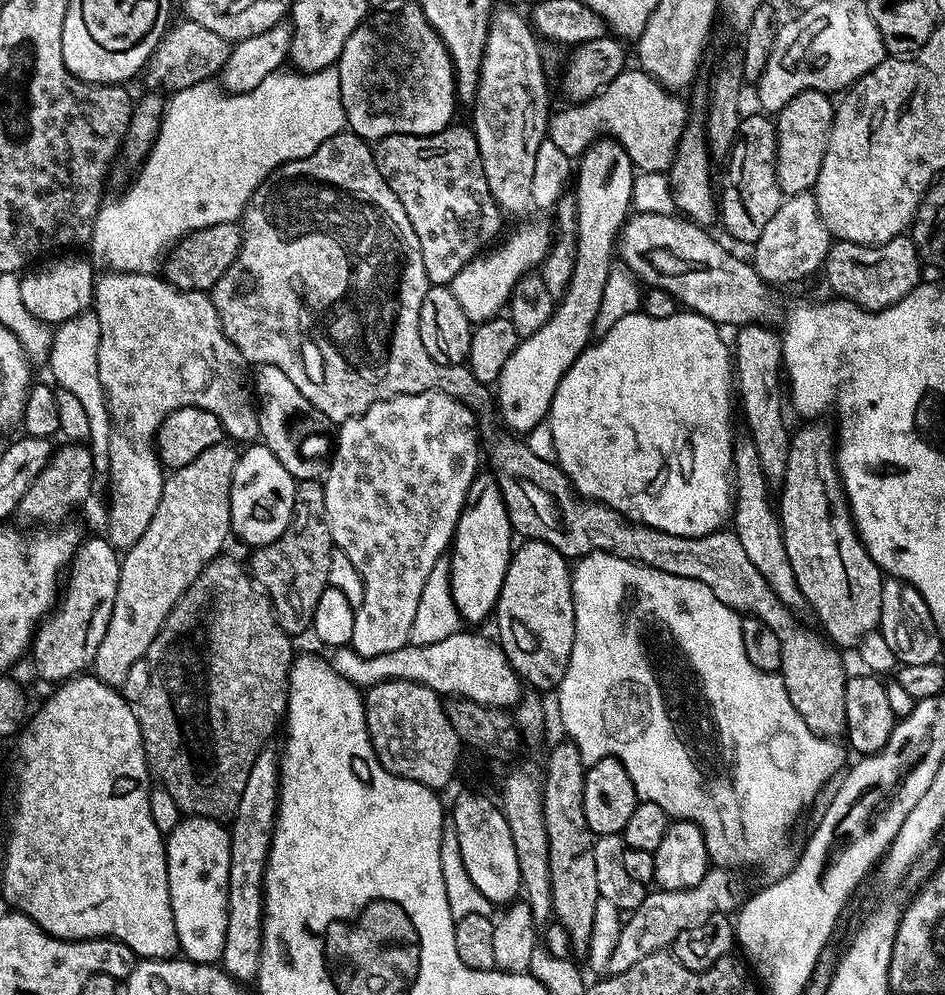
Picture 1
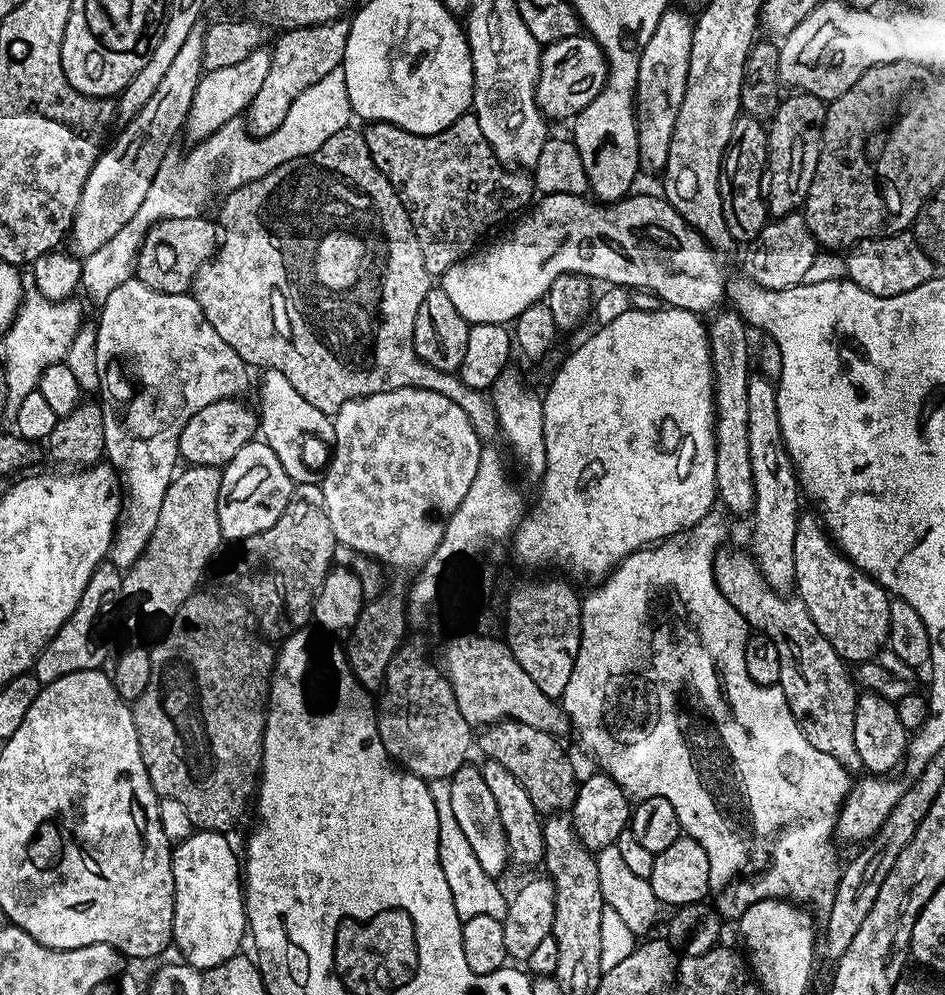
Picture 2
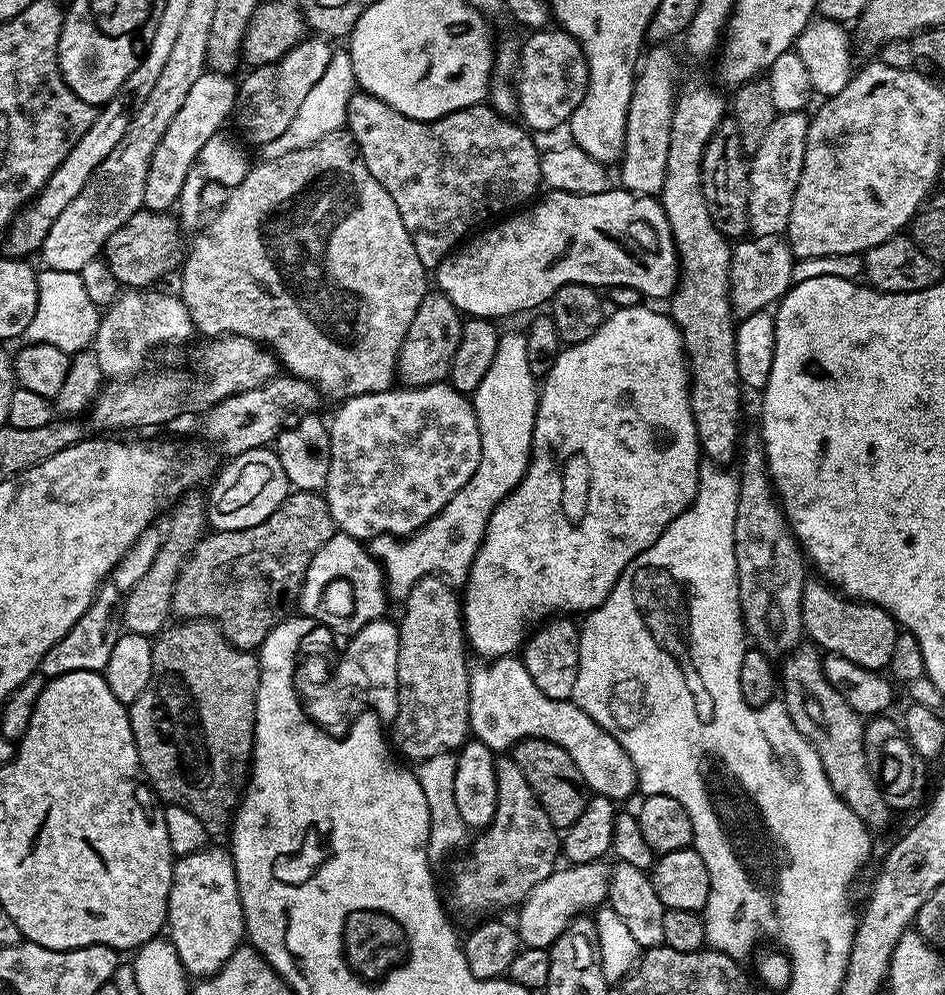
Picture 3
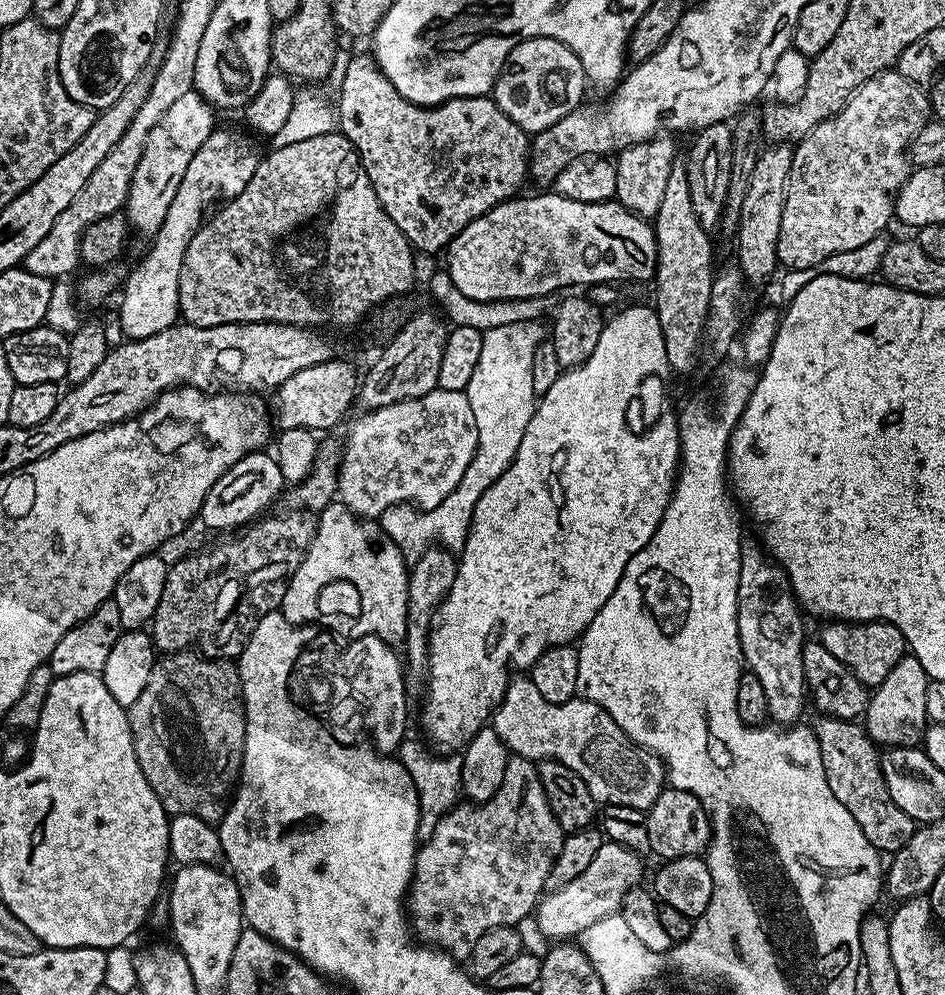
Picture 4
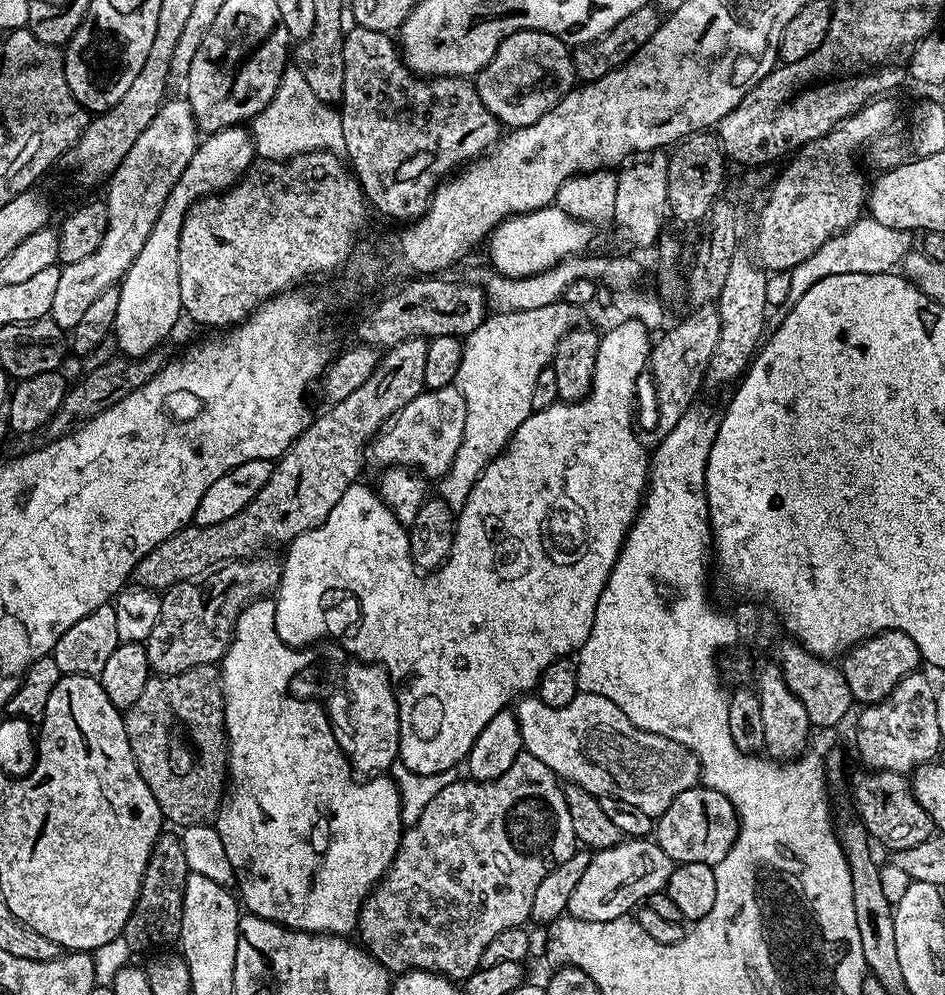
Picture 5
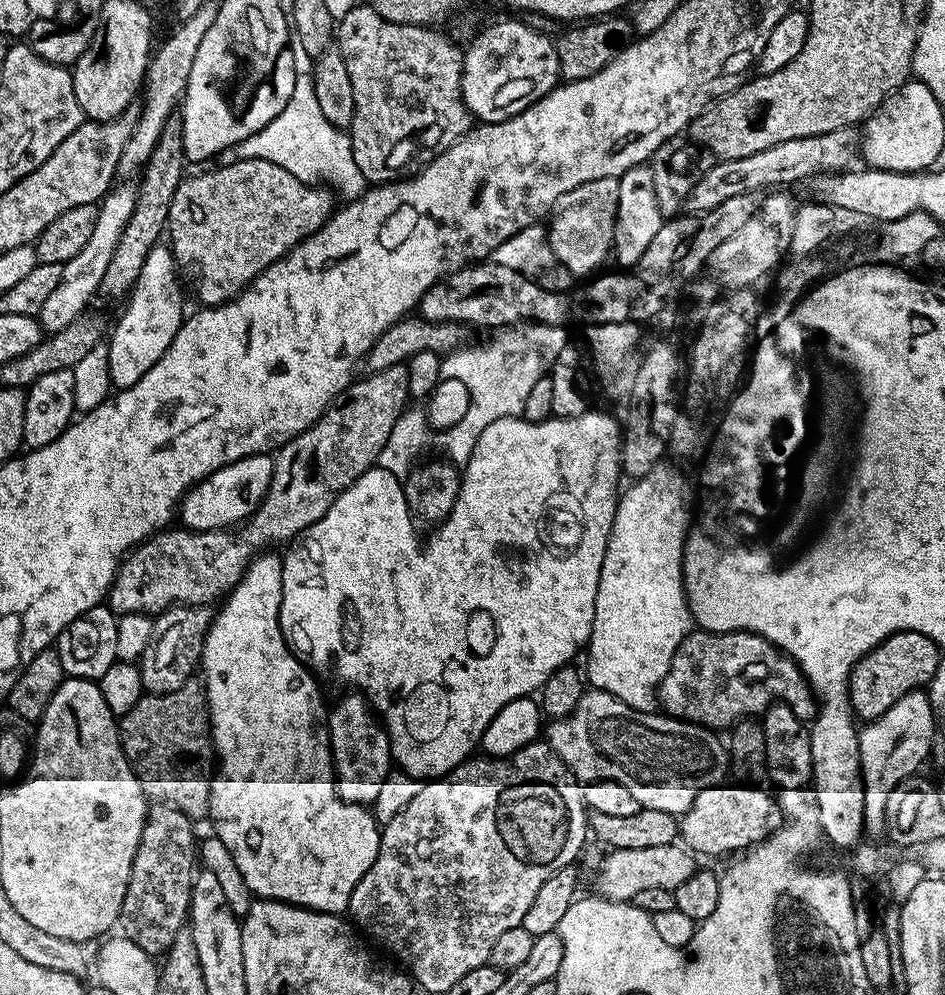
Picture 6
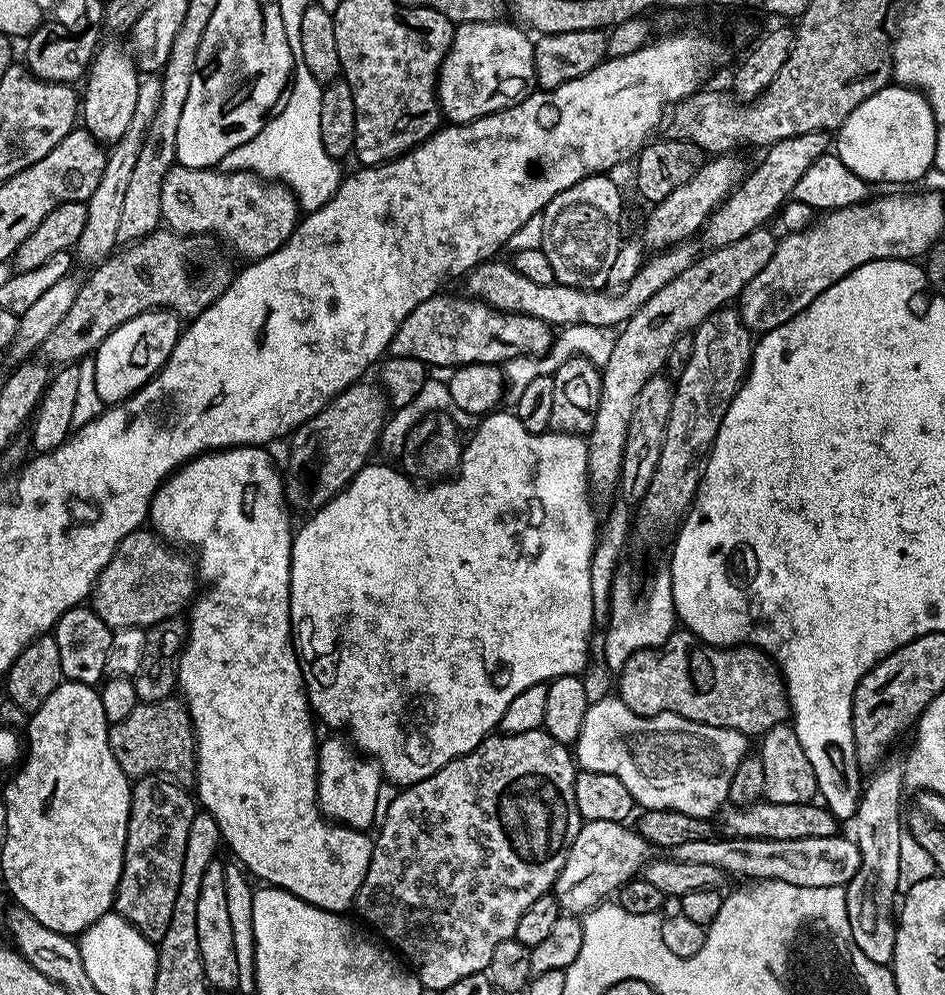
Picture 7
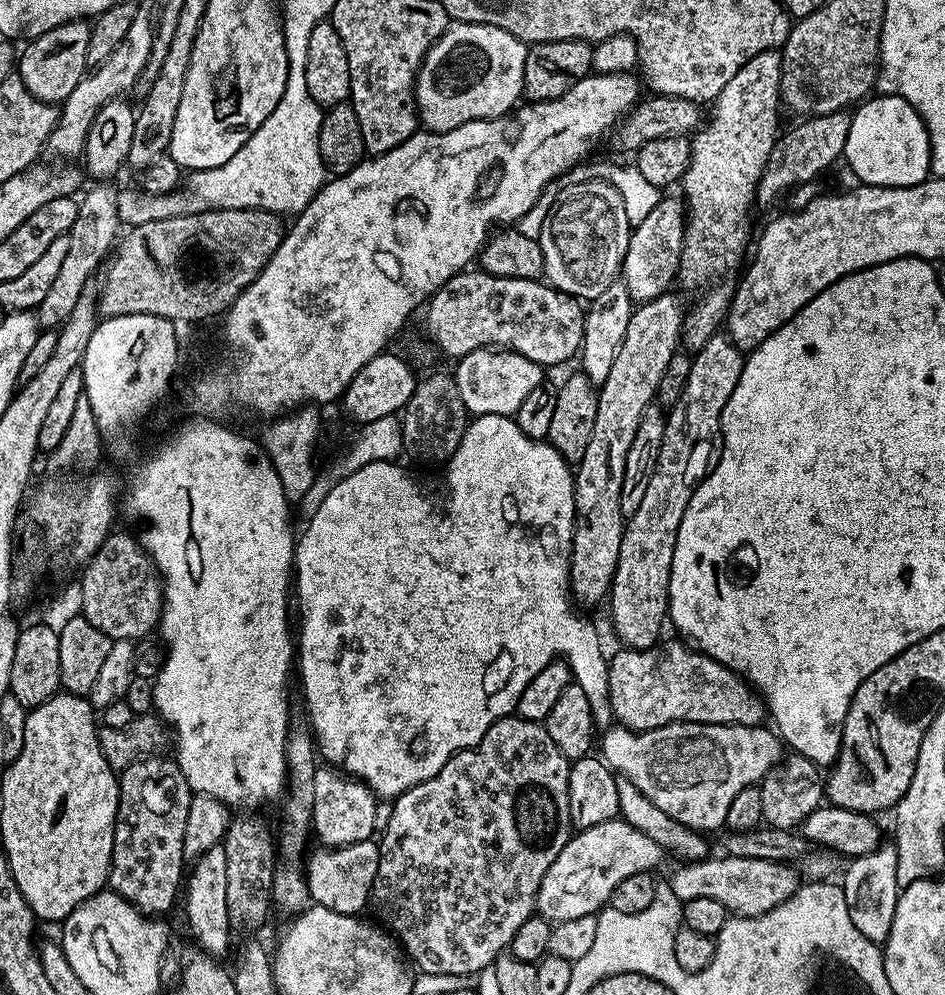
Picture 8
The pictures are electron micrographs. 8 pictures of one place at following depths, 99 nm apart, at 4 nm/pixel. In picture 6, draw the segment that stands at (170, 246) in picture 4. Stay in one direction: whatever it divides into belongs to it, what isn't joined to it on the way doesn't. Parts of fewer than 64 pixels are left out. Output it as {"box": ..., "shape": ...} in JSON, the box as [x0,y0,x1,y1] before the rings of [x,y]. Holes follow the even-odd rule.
{"box":[107,246,186,389],"shape":[[[157,246],[150,250],[150,254],[146,254],[142,274],[138,274],[136,285],[133,286],[123,305],[123,307],[125,306],[124,313],[121,314],[116,329],[113,332],[111,329],[110,339],[107,341],[109,378],[117,389],[134,386],[138,382],[138,378],[142,378],[142,374],[146,374],[146,370],[150,370],[150,366],[154,366],[158,362],[158,358],[162,358],[162,354],[166,354],[170,342],[174,342],[174,334],[178,334],[178,330],[183,326],[186,311],[184,312],[184,296],[180,293],[180,280],[176,277],[176,272],[178,273],[178,265],[172,258],[171,247]]]}

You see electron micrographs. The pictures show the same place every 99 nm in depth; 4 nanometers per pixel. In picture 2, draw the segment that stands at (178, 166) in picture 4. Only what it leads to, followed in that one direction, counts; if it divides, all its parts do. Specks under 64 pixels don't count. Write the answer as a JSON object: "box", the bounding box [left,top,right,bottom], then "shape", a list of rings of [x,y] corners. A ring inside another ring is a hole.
{"box":[186,47,272,142],"shape":[[[267,47],[254,50],[235,66],[222,66],[222,70],[204,72],[194,90],[194,102],[188,111],[186,132],[199,142],[218,131],[222,125],[244,114],[269,73],[272,53]]]}

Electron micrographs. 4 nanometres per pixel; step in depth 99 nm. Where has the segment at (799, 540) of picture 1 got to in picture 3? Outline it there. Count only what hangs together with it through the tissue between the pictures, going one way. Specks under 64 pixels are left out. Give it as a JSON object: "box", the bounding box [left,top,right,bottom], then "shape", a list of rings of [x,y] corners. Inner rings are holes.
{"box":[800,579,898,672],"shape":[[[815,579],[805,583],[800,603],[807,639],[825,653],[850,658],[854,666],[875,672],[887,669],[892,663],[894,642],[898,635],[895,618],[876,604],[851,599],[823,579]]]}

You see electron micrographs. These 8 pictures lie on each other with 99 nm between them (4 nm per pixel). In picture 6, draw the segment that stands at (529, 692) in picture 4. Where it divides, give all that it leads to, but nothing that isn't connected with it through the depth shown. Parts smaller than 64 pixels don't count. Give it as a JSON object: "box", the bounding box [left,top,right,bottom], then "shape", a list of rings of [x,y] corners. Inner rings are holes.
{"box":[546,691,730,818],"shape":[[[585,691],[578,706],[560,720],[552,720],[546,728],[546,743],[562,758],[573,776],[581,782],[613,780],[622,782],[634,798],[638,798],[641,808],[666,810],[677,818],[690,810],[690,806],[704,788],[719,785],[724,775],[729,775],[730,761],[725,741],[719,740],[715,731],[701,728],[699,724],[689,724],[686,720],[673,718],[667,714],[656,716],[655,711],[639,712],[626,706],[609,692]]]}

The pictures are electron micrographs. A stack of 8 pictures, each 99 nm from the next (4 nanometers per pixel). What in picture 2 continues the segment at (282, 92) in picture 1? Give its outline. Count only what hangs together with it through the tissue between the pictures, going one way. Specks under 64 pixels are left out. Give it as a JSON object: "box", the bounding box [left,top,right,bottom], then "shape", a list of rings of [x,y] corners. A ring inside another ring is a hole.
{"box":[79,67,354,306],"shape":[[[339,67],[299,94],[290,106],[285,121],[269,136],[253,139],[239,119],[226,122],[211,136],[192,146],[196,148],[190,149],[184,160],[177,164],[165,162],[158,170],[154,182],[150,182],[150,190],[146,198],[142,198],[142,206],[138,206],[134,218],[130,218],[130,222],[126,222],[126,226],[122,226],[122,230],[118,230],[118,234],[110,238],[110,242],[94,250],[94,254],[83,257],[79,285],[82,292],[96,306],[100,306],[106,298],[110,298],[110,294],[114,294],[114,290],[122,282],[133,279],[136,256],[148,228],[166,218],[201,215],[212,196],[212,179],[219,168],[224,171],[225,189],[241,188],[244,184],[270,174],[270,170],[286,162],[309,156],[322,146],[322,142],[326,142],[326,138],[334,138],[334,134],[349,127],[352,120],[354,113],[346,94],[346,74],[343,67]]]}

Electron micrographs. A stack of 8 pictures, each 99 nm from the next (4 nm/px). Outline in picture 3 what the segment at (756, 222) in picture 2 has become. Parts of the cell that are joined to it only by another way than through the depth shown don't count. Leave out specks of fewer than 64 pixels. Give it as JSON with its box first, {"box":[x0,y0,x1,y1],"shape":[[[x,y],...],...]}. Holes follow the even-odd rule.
{"box":[702,118,750,238],"shape":[[[726,118],[714,130],[702,158],[702,190],[706,206],[714,217],[714,226],[729,238],[740,238],[749,231],[748,227],[748,170],[750,164],[742,155],[738,126]]]}

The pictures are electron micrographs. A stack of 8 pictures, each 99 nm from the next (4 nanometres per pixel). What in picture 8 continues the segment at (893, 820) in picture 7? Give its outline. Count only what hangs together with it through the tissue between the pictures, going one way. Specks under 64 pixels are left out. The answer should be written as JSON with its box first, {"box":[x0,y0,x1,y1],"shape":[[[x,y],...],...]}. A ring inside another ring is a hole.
{"box":[842,842,902,945],"shape":[[[892,842],[881,843],[870,854],[857,856],[852,864],[844,872],[842,887],[844,889],[844,901],[850,910],[850,919],[854,926],[870,938],[870,942],[883,945],[884,939],[890,934],[890,922],[894,918],[896,899],[902,889],[897,881],[897,857],[895,846]]]}

